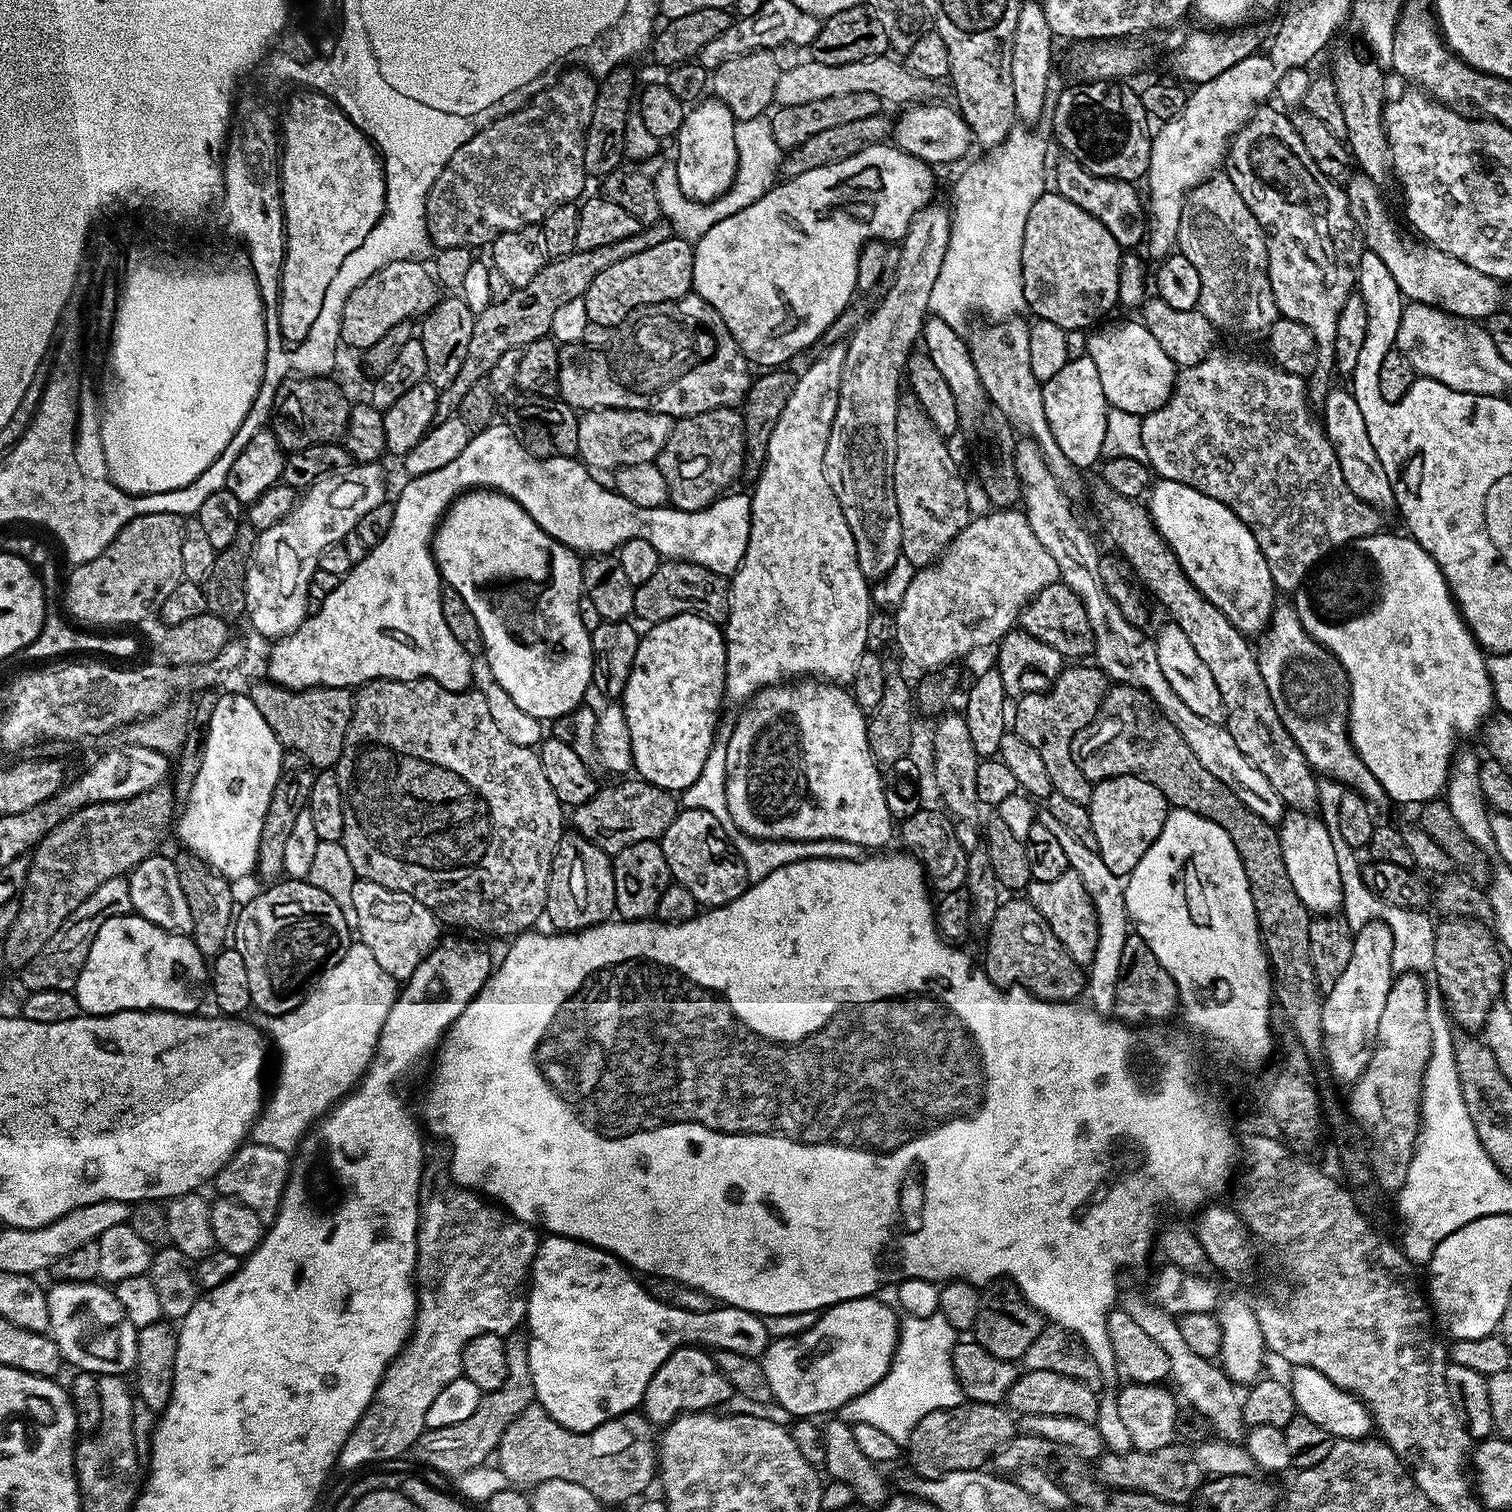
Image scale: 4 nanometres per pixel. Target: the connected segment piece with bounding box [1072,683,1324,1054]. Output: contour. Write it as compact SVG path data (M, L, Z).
M1113 683L1108 691L1104 694L1104 700L1100 704L1100 717L1093 720L1091 724L1087 724L1082 730L1078 730L1078 734L1072 740L1072 757L1076 763L1076 768L1082 770L1082 774L1086 774L1086 778L1093 782L1109 780L1115 776L1137 776L1146 782L1150 782L1154 786L1158 786L1158 790L1162 790L1162 794L1168 799L1172 808L1185 808L1194 814L1198 814L1202 818L1206 818L1210 822L1214 822L1218 826L1222 826L1222 830L1226 830L1226 834L1230 834L1230 842L1234 842L1234 850L1238 850L1238 854L1242 858L1242 866L1246 870L1246 882L1250 886L1250 898L1254 898L1254 914L1258 918L1258 926L1260 927L1260 938L1264 941L1264 952L1268 955L1268 962L1272 979L1274 981L1274 1000L1275 1003L1284 1010L1285 1016L1288 1018L1289 1024L1292 1026L1293 1032L1296 1034L1295 1043L1303 1048L1309 1054L1319 1053L1324 1043L1324 1031L1322 1030L1322 1010L1324 1009L1324 996L1321 993L1318 982L1314 978L1314 962L1310 962L1310 922L1313 917L1310 915L1308 907L1302 902L1302 898L1298 898L1298 890L1294 890L1294 882L1290 882L1290 874L1286 874L1286 862L1282 858L1282 846L1280 845L1280 833L1271 823L1264 821L1254 810L1248 809L1242 802L1235 797L1226 786L1214 778L1213 774L1198 762L1197 755L1190 750L1186 741L1182 738L1182 734L1174 728L1173 723L1164 716L1162 710L1153 702L1147 693L1140 688L1132 685Z

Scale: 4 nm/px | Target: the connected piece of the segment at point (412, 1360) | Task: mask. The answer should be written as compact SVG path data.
M429 1159L424 1166L424 1178L420 1185L420 1229L416 1235L416 1275L414 1277L414 1287L416 1290L416 1323L412 1330L412 1335L408 1337L404 1349L400 1355L388 1365L384 1376L380 1379L380 1384L376 1387L374 1398L370 1402L370 1406L362 1414L362 1418L358 1422L358 1426L354 1426L354 1430L350 1434L350 1438L346 1438L346 1442L340 1451L338 1461L339 1467L345 1468L346 1471L352 1472L355 1468L360 1468L363 1464L366 1466L380 1466L383 1460L396 1460L404 1451L411 1449L415 1445L419 1436L424 1435L426 1431L426 1410L430 1410L430 1405L434 1403L434 1398L438 1398L438 1393L445 1386L450 1386L450 1382L454 1382L462 1375L462 1354L464 1347L474 1338L478 1338L482 1334L494 1334L495 1336L505 1337L509 1332L517 1331L525 1323L528 1315L528 1290L530 1287L530 1273L532 1263L536 1257L536 1245L538 1243L538 1232L531 1224L524 1224L516 1217L511 1216L503 1208L495 1203L489 1202L481 1193L473 1192L470 1188L461 1188L455 1183L446 1171L446 1164L440 1160Z

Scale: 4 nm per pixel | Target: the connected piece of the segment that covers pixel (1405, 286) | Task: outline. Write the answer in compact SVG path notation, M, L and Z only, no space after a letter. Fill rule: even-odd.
M1353 175L1346 185L1346 191L1348 209L1356 224L1356 231L1363 247L1369 253L1382 258L1400 287L1401 297L1412 302L1431 304L1464 321L1484 322L1489 316L1501 311L1501 281L1482 274L1482 270L1474 270L1474 266L1466 266L1466 262L1433 248L1427 243L1407 244L1403 234L1400 233L1399 226L1392 221L1383 198L1380 197L1381 189L1369 176Z

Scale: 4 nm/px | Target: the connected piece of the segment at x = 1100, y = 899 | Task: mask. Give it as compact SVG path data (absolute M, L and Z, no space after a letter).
M1047 810L1037 813L1037 823L1040 823L1046 830L1052 831L1054 838L1061 843L1065 851L1068 867L1071 871L1078 873L1083 878L1083 885L1095 906L1096 921L1098 922L1098 943L1095 956L1088 965L1086 974L1086 996L1089 996L1089 1005L1093 1011L1100 1015L1111 1015L1115 1011L1117 980L1121 972L1122 951L1125 940L1130 934L1128 928L1129 909L1125 906L1125 894L1123 881L1112 870L1107 869L1106 862L1103 862L1096 849L1083 846L1074 834L1058 821L1054 814Z

